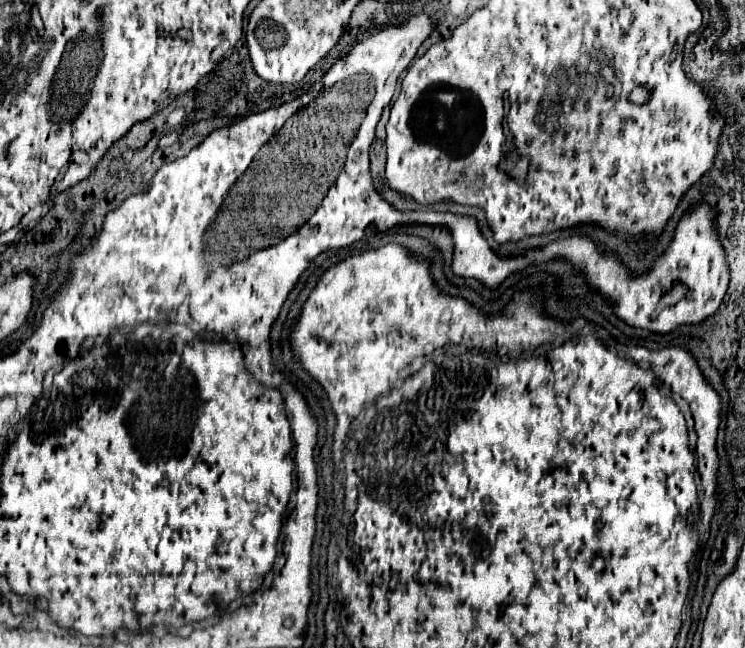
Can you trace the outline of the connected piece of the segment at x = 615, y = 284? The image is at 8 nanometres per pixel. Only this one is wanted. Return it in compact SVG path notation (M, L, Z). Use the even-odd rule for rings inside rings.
M699 205L691 213L687 213L675 231L675 241L671 243L667 253L655 261L653 271L649 271L649 275L641 275L635 279L629 279L627 271L613 255L599 253L597 245L587 235L559 239L551 243L551 247L545 247L541 253L531 253L531 263L545 263L553 259L569 261L577 273L585 275L587 287L597 291L605 299L605 303L611 305L613 313L627 325L649 329L653 333L669 333L679 325L703 323L717 311L727 291L727 257L719 241L719 235L713 227L713 217L715 215L709 205ZM677 283L681 283L687 289L683 299L673 303L663 301L663 297Z

